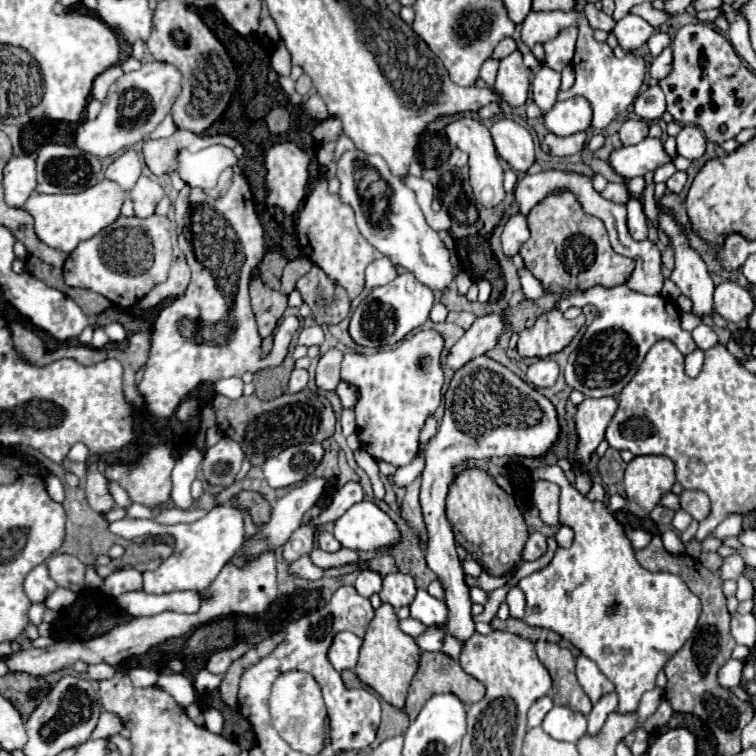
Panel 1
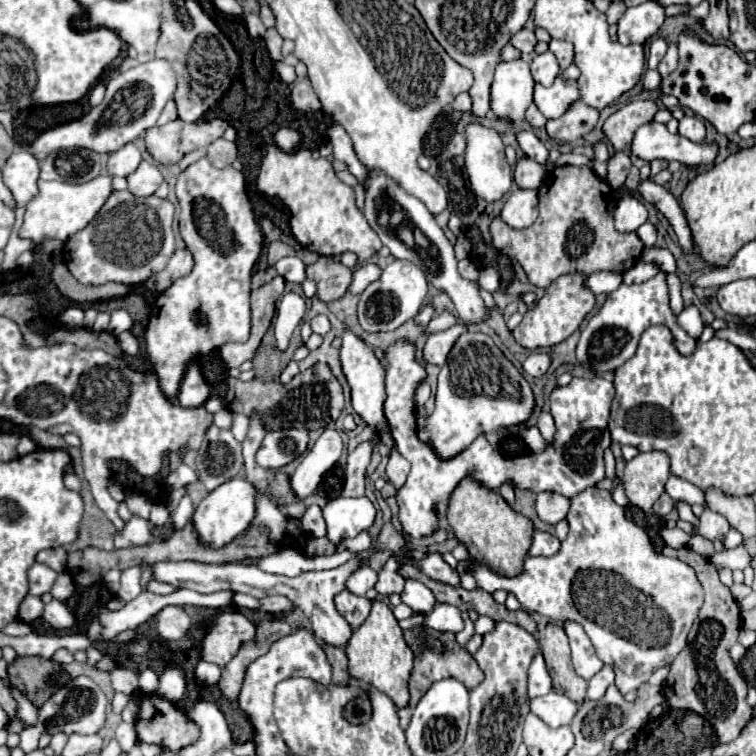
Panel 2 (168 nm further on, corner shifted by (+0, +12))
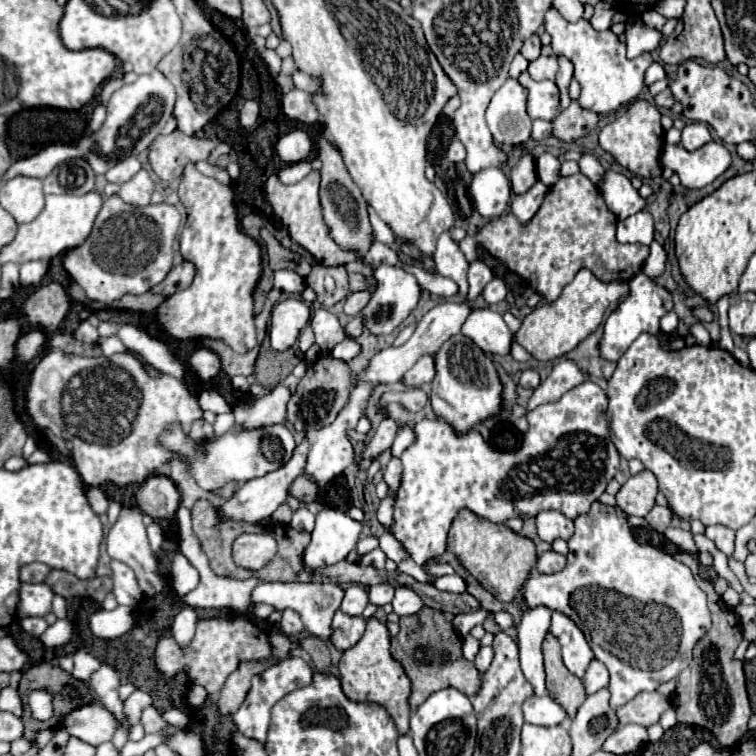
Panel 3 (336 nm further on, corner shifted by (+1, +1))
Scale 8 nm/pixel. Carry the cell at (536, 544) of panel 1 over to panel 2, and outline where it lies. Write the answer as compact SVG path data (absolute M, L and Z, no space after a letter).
M535 532L529 556L553 556L559 552L559 548L561 548L561 542L555 536L547 532Z

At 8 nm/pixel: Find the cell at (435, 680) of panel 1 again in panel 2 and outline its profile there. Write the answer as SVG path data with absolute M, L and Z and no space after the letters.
M415 626L403 632L405 642L409 644L409 648L415 654L415 668L411 672L411 680L409 680L409 692L411 692L411 700L409 700L409 708L415 708L419 698L429 690L429 686L437 680L443 678L455 678L459 682L463 682L469 690L473 690L475 686L481 684L483 680L483 672L479 668L479 664L473 660L473 656L457 644L455 634L453 632L439 632L427 626Z

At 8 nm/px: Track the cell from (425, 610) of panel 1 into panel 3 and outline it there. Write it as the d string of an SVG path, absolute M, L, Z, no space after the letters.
M398 587L396 589L396 597L392 601L392 607L394 607L394 613L400 615L400 617L404 617L404 615L416 615L418 611L424 609L424 601L412 589Z

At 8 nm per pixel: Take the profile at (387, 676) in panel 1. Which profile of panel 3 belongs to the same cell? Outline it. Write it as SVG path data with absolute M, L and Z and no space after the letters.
M370 617L366 623L366 633L354 647L350 647L342 653L338 669L340 669L342 689L348 699L374 701L374 703L382 705L394 719L398 733L408 733L410 679L408 679L404 667L390 653L390 633L384 623L380 623L376 617Z

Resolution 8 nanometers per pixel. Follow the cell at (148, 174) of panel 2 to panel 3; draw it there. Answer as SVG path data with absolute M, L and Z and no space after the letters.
M142 169L128 183L124 183L120 187L118 195L126 203L132 203L132 205L148 205L150 197L152 197L152 191L154 191L154 183L152 183L150 175Z

